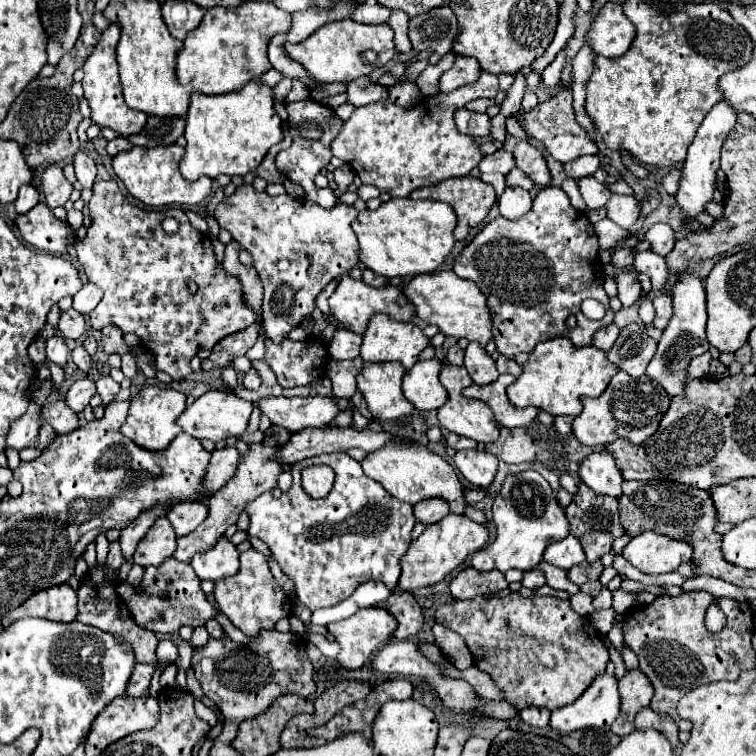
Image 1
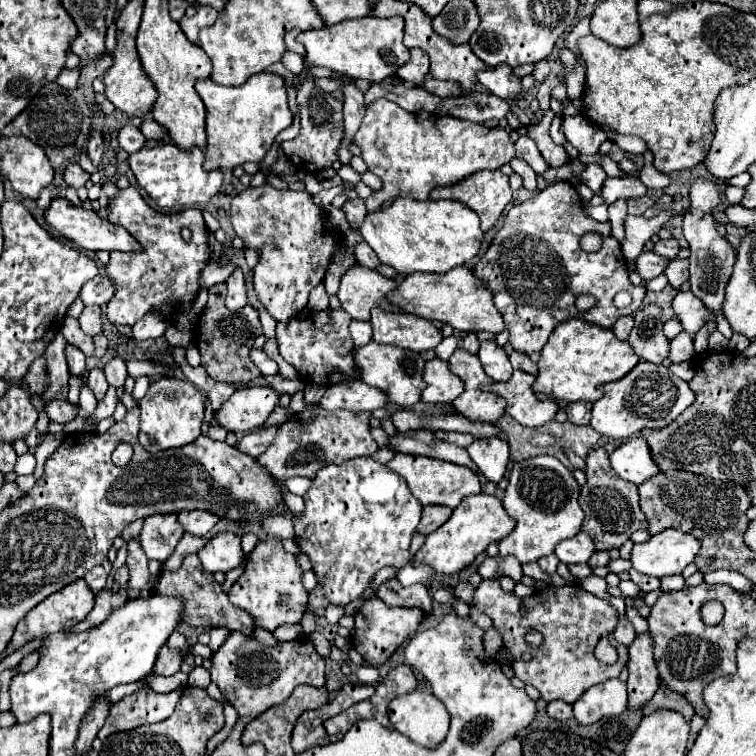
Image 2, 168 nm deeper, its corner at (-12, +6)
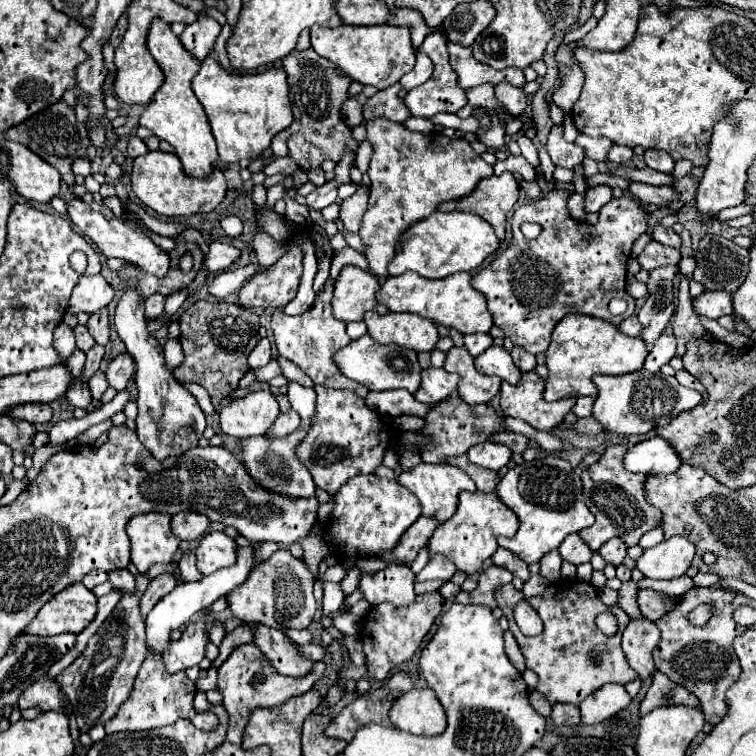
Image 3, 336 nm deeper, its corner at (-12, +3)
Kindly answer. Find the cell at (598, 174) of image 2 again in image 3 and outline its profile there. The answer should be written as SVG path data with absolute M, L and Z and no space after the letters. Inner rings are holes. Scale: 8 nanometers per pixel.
M596 185L596 187L590 187L586 191L586 197L584 197L584 211L586 213L598 213L606 201L612 199L612 189L608 185Z

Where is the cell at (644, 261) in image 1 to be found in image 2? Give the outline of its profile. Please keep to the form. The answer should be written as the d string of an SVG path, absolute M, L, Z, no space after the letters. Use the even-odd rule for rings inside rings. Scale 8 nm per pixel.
M670 238L670 240L658 240L654 244L654 252L658 256L664 256L666 260L674 260L678 256L678 250L680 250L680 246L678 246L678 242L674 238Z

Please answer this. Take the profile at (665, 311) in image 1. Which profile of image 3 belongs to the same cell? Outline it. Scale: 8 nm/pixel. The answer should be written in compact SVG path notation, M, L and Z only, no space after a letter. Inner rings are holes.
M706 291L698 299L694 299L692 303L694 303L696 313L702 313L702 315L712 317L712 319L718 319L720 315L734 313L732 295L728 291Z

